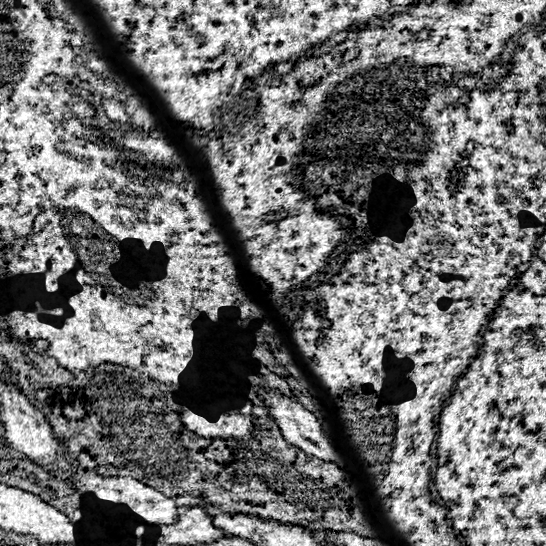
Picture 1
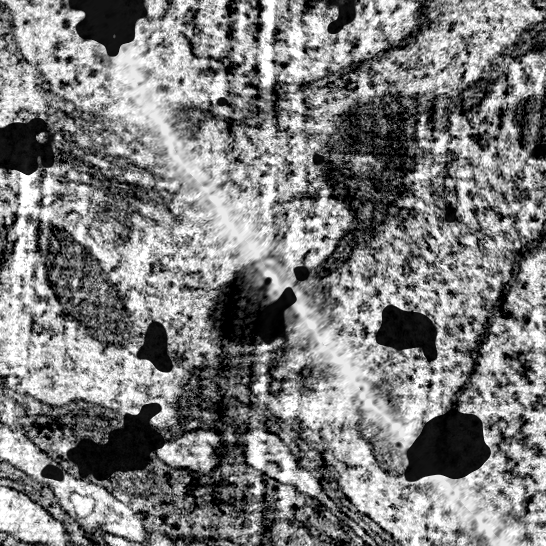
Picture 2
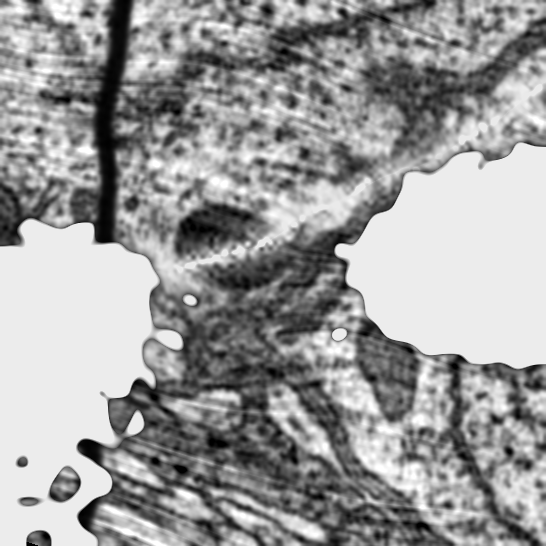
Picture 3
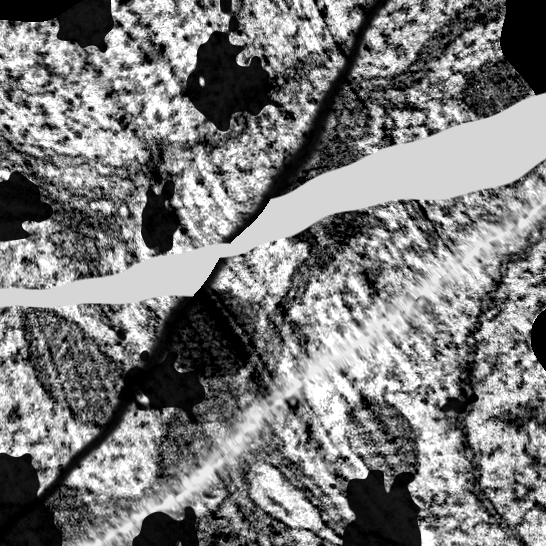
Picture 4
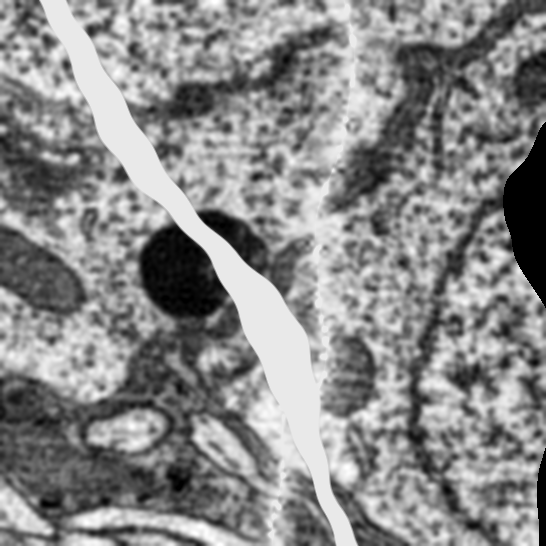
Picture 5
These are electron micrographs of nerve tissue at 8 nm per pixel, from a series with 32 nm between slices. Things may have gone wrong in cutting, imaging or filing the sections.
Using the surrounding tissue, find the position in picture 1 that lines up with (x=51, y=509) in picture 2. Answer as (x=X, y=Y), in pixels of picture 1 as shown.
(x=69, y=509)

